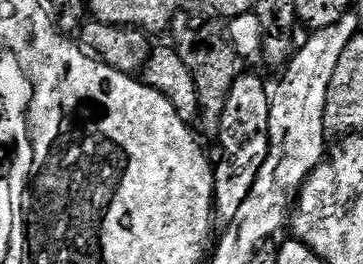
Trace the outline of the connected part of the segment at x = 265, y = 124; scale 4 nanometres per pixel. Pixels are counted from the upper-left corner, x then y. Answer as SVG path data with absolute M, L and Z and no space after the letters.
M244 71L233 83L233 91L229 91L229 99L225 99L225 115L221 115L221 123L217 140L223 148L223 158L217 161L215 171L215 207L213 217L220 226L226 227L237 216L241 203L253 191L253 183L257 183L257 171L261 171L261 163L265 163L269 151L269 107L271 106L271 94L268 86L263 86L263 81L257 74Z

